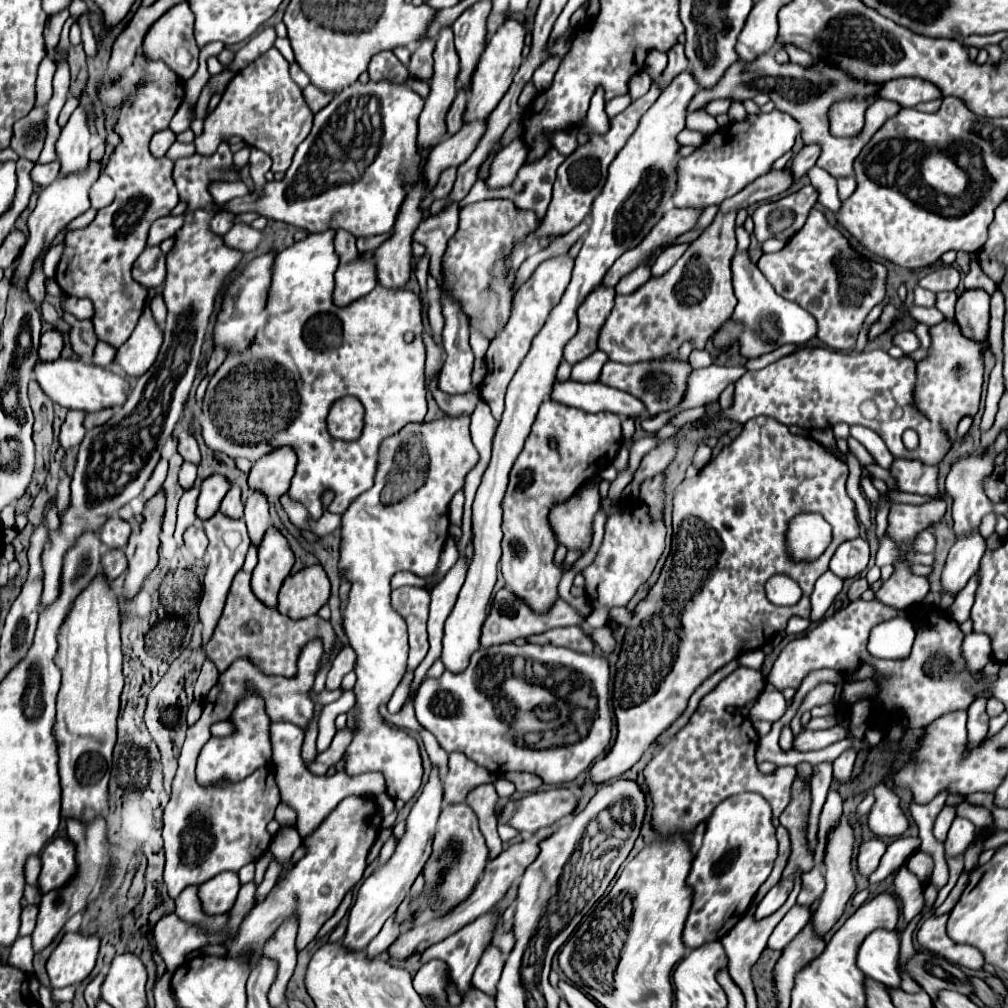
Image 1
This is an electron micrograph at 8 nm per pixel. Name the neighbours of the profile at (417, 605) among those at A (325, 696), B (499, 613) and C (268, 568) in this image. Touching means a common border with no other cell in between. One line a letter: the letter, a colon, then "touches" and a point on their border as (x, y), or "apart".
A: apart
B: apart
C: apart

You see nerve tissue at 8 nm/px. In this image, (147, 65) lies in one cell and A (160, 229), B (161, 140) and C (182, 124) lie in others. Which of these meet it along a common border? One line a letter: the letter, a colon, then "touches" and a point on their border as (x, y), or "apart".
A: touches (150, 225)
B: touches (150, 141)
C: touches (175, 113)

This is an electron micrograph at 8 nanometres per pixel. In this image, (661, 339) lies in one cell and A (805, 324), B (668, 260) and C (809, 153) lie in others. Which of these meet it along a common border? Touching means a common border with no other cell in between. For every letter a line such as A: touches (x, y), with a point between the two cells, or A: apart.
A: touches (732, 284)
B: touches (673, 264)
C: touches (790, 173)

